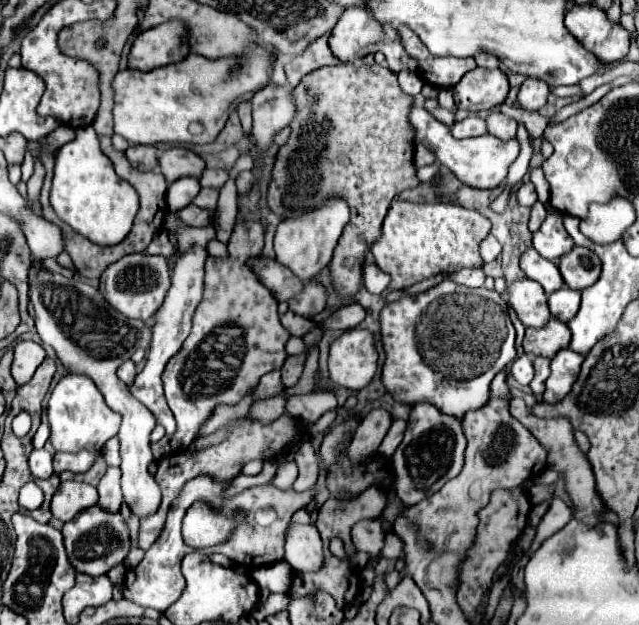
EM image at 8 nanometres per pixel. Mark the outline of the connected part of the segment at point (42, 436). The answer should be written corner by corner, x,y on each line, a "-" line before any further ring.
43,420
41,426
39,426
39,430
37,430
35,436
33,436
33,446
35,446
35,448
43,448
43,444
49,440
49,434
51,434
51,428
49,428
47,420

